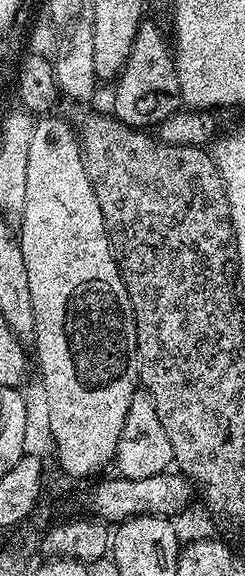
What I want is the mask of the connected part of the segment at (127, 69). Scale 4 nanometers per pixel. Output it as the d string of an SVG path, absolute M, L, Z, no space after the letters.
M151 18L144 19L139 25L137 38L133 38L133 50L113 87L115 87L113 115L116 120L131 128L154 129L167 121L174 112L180 111L183 95L177 82L173 50L168 37L167 40L163 37L162 30L151 21Z

